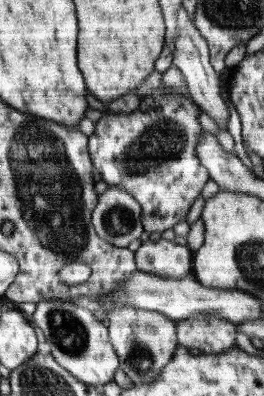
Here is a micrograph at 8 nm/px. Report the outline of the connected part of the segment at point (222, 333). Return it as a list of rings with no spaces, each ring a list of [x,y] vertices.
[[[220,314],[194,317],[175,323],[180,346],[199,349],[200,353],[220,353],[236,345],[235,325]]]

